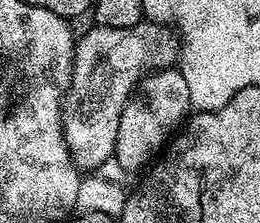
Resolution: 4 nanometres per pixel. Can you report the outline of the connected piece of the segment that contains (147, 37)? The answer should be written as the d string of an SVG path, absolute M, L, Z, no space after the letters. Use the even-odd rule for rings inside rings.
M141 22L130 29L114 29L93 26L77 37L74 46L72 82L62 95L62 129L64 142L80 170L97 170L102 162L115 155L117 126L126 103L134 95L139 84L150 73L159 69L173 69L180 60L180 41L173 28L153 22Z

